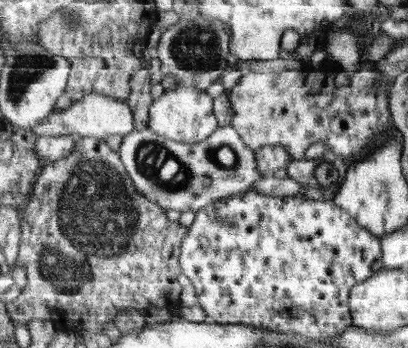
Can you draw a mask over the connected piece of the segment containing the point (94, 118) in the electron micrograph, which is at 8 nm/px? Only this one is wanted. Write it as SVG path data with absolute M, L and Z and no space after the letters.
M95 93L86 95L83 99L73 103L71 108L61 110L61 112L51 112L47 118L43 119L43 122L37 124L33 131L41 137L72 135L104 140L112 135L129 135L134 130L133 119L134 115L129 101L121 101L115 97Z

